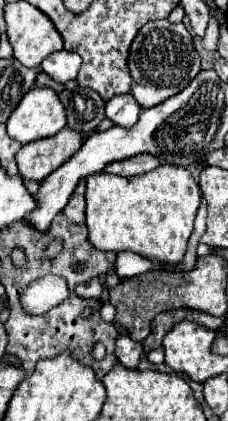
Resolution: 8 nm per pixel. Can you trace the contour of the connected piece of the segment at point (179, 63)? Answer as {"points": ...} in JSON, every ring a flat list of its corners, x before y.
{"points":[[156,19,146,23,130,45,128,71,132,77,130,95,138,101,142,109,154,107,168,97,180,93,188,81,200,71,200,55,192,45,192,35,184,23,170,23,168,19]]}

